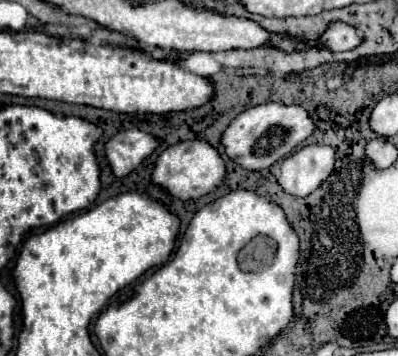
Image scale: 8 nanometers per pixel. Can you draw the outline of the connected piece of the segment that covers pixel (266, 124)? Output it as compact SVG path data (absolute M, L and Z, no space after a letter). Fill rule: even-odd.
M267 102L261 106L253 106L241 112L229 128L223 132L221 144L229 158L249 170L261 170L277 160L289 156L305 138L309 138L315 130L315 122L309 112L299 104L283 104L283 102Z

